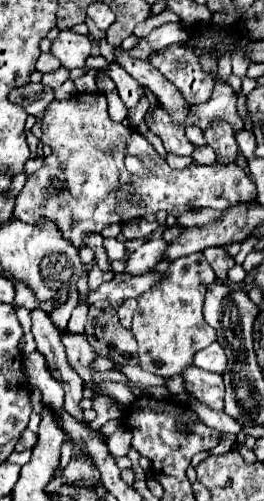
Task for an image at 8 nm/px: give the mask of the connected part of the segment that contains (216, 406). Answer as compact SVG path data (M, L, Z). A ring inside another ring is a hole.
M192 365L189 370L183 370L181 376L185 390L193 398L213 410L223 410L225 387L221 374L207 372Z

